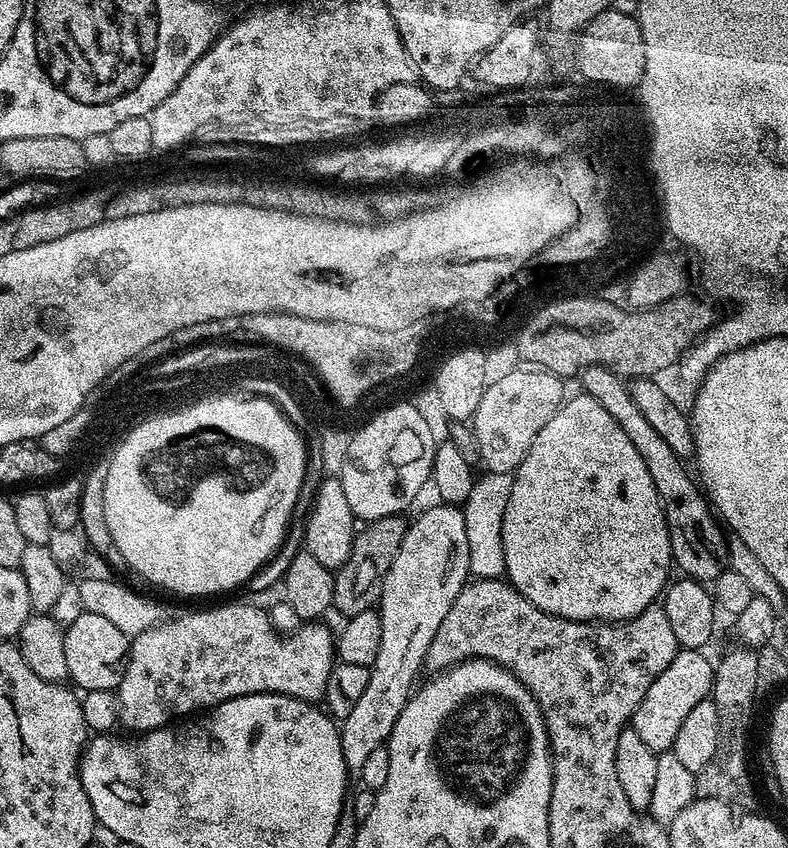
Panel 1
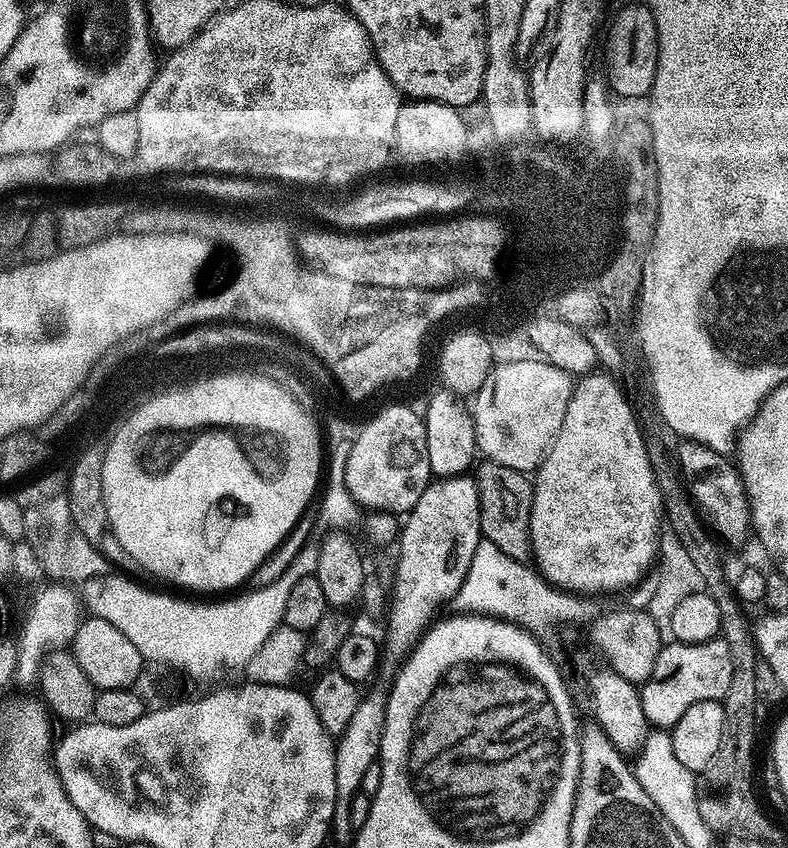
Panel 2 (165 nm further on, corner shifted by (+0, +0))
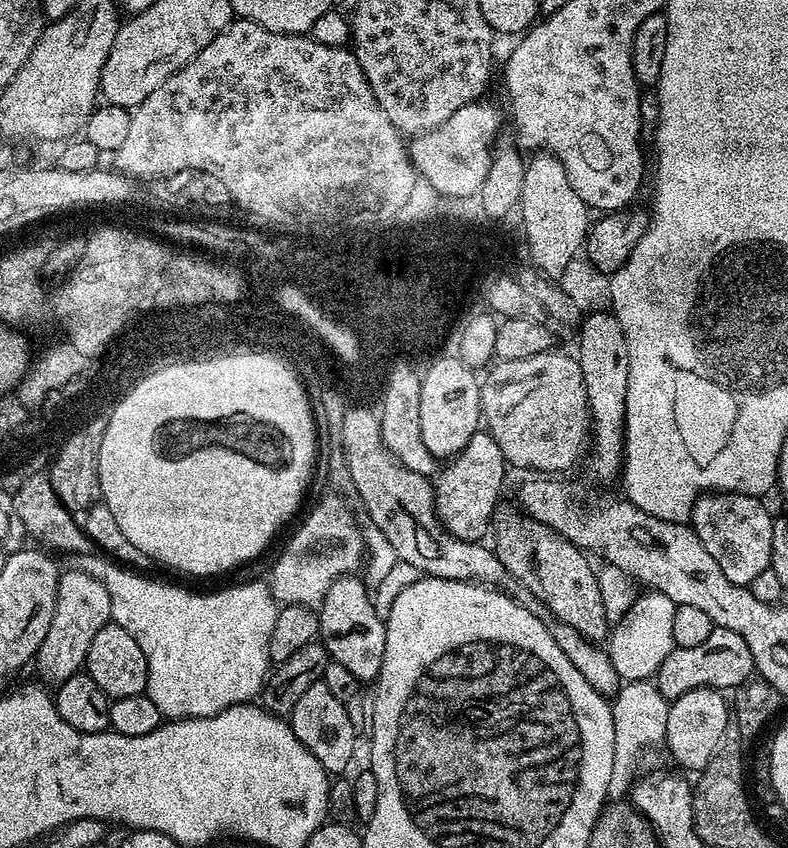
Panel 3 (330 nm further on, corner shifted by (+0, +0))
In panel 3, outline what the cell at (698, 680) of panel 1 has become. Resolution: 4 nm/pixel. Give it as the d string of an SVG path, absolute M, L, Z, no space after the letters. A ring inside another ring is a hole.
M716 628L710 638L706 638L706 642L701 642L699 646L673 647L666 662L662 662L662 666L657 670L654 681L665 699L671 702L682 694L699 688L739 689L748 684L753 672L752 655L750 646L746 646L746 638L742 638L742 634L734 630Z

